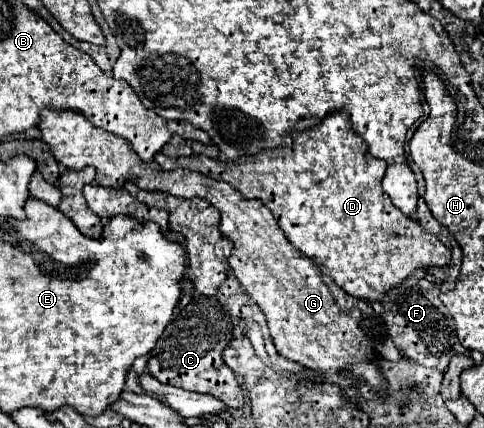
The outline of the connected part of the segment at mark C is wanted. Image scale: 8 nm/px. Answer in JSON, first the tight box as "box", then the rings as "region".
{"box":[147,296,243,410],"region":[[[195,296],[169,322],[169,326],[165,328],[165,332],[157,340],[157,346],[151,350],[151,354],[147,354],[147,358],[149,358],[147,370],[149,370],[149,374],[155,374],[155,378],[159,378],[159,382],[167,382],[171,386],[177,386],[188,391],[211,394],[211,396],[219,398],[229,410],[241,408],[243,406],[243,390],[241,390],[235,374],[221,360],[221,352],[227,346],[227,342],[231,342],[231,338],[233,338],[233,322],[231,322],[227,308],[215,296]]]}

